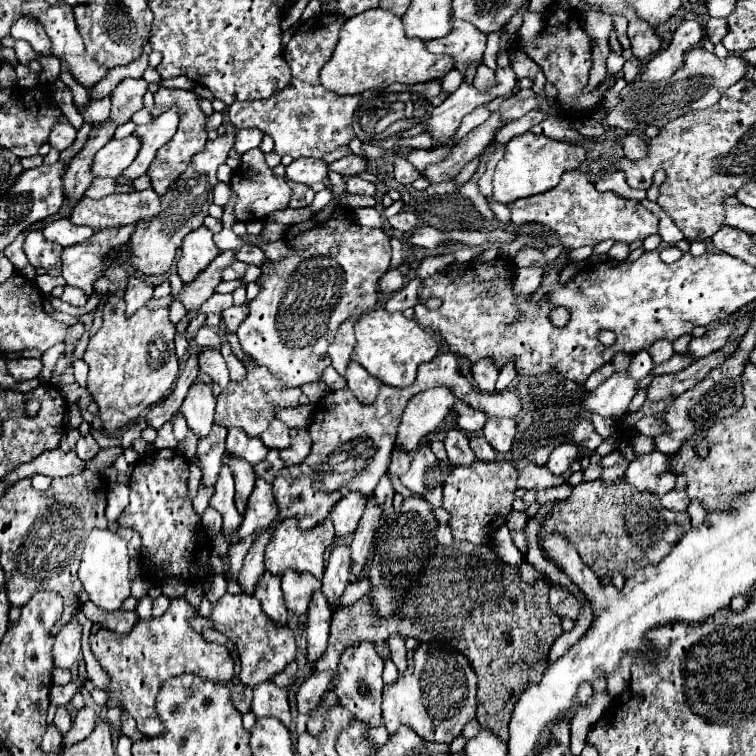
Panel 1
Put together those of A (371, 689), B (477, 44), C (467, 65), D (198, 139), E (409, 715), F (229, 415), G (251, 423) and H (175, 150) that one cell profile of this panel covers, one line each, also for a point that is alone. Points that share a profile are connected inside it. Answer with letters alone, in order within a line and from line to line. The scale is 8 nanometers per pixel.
A
B C
D H
E
F G

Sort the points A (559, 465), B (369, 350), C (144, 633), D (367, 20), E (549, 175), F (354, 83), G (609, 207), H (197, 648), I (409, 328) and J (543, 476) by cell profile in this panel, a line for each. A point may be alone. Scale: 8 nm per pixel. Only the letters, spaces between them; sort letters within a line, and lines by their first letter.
A
B I
C H
D F
E
G
J

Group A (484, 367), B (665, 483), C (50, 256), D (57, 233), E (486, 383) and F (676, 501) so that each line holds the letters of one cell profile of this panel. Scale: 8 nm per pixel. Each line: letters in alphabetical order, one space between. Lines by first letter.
A E
B
C
D
F

